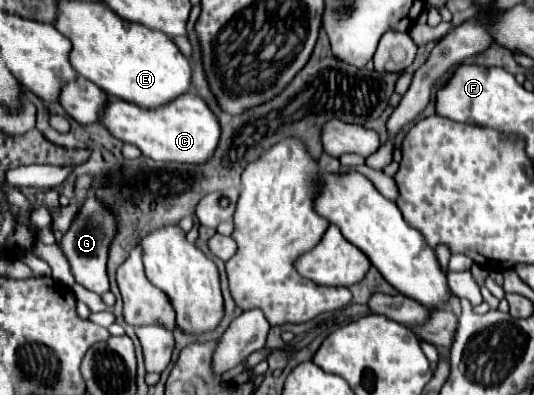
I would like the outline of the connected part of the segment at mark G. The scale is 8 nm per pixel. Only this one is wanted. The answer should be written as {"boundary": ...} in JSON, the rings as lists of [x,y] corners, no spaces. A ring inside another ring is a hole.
{"boundary":[[[87,199],[83,203],[83,207],[79,209],[71,229],[63,235],[61,247],[71,263],[71,271],[77,279],[77,283],[81,283],[83,287],[87,287],[89,291],[103,295],[109,291],[109,283],[107,283],[107,271],[105,271],[105,263],[107,263],[107,247],[109,247],[109,239],[113,239],[113,215],[109,215],[109,211],[105,207],[97,207],[97,203],[93,203],[93,199]]]}

